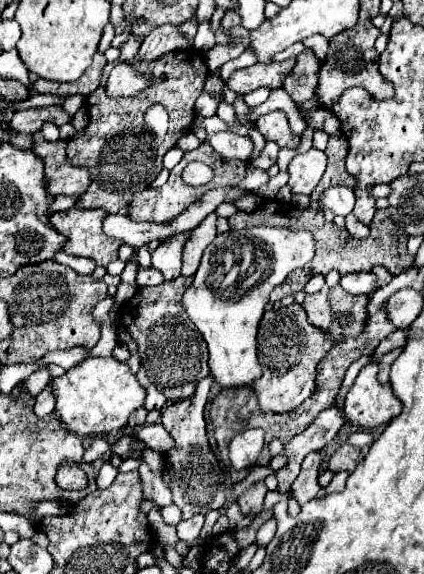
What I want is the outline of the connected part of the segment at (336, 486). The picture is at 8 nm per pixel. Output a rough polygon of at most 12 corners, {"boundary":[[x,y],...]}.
{"boundary":[[340,471],[334,475],[332,483],[324,493],[342,491],[346,487],[346,479],[350,473]]}

